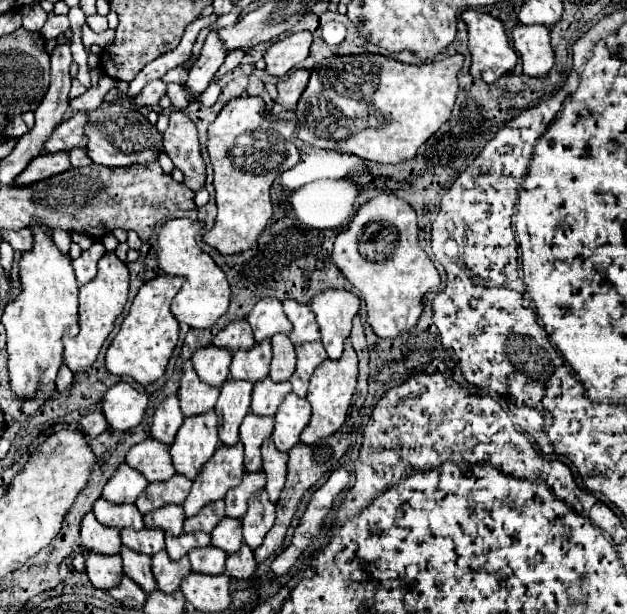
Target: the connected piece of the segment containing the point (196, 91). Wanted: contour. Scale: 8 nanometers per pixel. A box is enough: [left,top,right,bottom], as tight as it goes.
[185,31,227,99]

